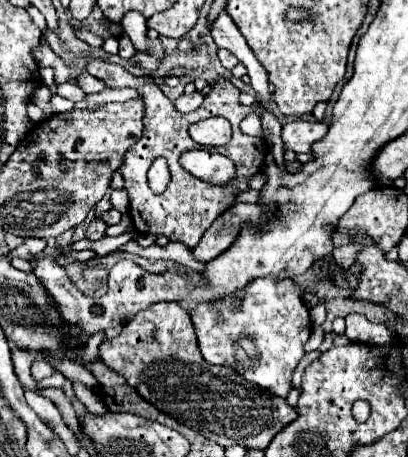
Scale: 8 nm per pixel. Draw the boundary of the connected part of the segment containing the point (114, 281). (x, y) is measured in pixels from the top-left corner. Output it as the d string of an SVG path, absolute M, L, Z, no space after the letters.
M53 257L37 259L37 267L33 273L37 275L37 279L41 279L45 291L53 297L61 315L67 319L67 323L77 325L87 337L95 335L97 331L105 331L107 327L113 327L113 325L125 325L129 319L133 319L133 315L137 315L145 307L151 307L153 303L181 301L193 289L193 285L187 281L187 277L177 271L153 275L153 273L143 271L139 265L135 265L129 259L121 259L119 263L113 265L107 279L108 290L103 297L85 297L69 281L65 269L59 267L53 261Z

